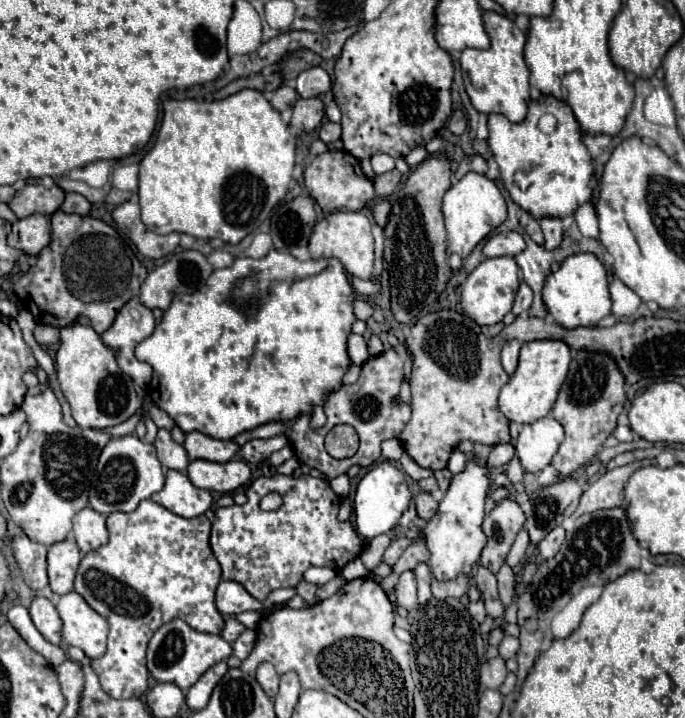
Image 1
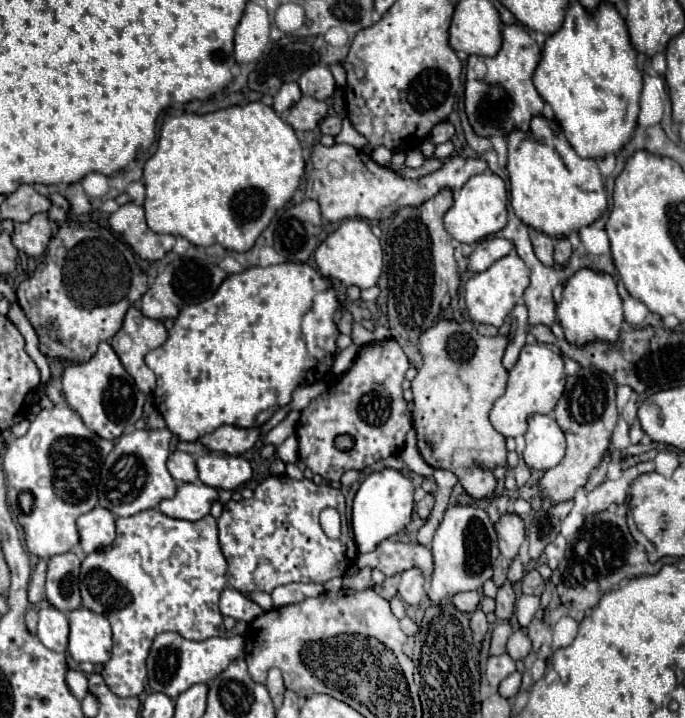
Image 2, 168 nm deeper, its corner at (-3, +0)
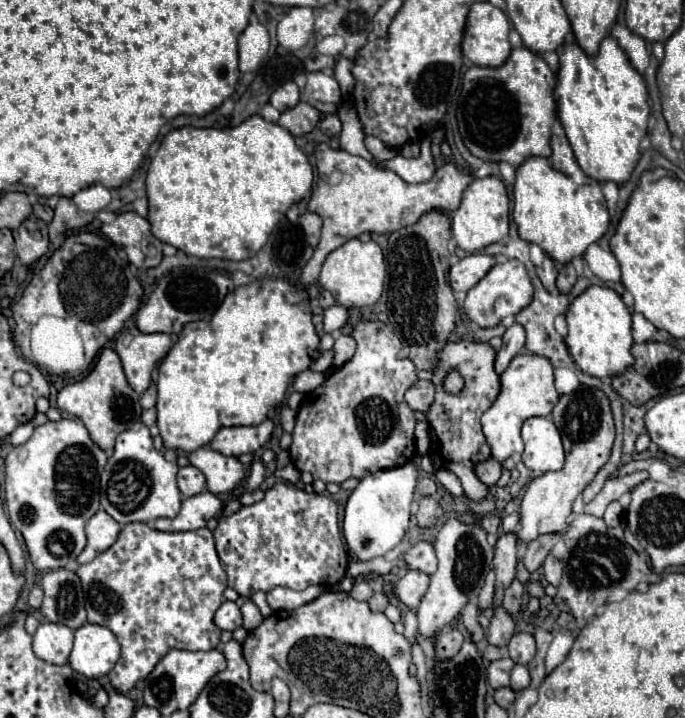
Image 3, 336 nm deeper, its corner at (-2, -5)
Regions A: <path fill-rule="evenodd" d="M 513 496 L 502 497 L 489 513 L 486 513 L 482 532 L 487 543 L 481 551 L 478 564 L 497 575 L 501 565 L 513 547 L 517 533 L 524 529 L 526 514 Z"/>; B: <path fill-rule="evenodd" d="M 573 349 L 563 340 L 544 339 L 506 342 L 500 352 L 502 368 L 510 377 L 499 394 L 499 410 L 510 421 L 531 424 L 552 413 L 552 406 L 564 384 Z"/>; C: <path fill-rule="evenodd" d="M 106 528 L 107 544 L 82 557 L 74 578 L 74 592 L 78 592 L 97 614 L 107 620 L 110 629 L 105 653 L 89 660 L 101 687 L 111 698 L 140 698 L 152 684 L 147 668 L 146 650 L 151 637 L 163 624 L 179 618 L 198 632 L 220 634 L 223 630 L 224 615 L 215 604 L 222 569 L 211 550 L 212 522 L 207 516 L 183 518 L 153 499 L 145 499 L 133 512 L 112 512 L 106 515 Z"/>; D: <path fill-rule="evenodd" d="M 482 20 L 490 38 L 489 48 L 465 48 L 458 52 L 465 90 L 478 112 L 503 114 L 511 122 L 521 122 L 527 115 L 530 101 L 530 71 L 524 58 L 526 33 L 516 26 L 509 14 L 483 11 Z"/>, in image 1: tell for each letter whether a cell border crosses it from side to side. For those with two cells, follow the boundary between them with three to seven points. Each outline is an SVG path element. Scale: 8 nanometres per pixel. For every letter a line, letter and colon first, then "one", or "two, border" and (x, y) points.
A: one
B: two, border (523, 342), (518, 353), (516, 368), (510, 377)
C: one
D: one

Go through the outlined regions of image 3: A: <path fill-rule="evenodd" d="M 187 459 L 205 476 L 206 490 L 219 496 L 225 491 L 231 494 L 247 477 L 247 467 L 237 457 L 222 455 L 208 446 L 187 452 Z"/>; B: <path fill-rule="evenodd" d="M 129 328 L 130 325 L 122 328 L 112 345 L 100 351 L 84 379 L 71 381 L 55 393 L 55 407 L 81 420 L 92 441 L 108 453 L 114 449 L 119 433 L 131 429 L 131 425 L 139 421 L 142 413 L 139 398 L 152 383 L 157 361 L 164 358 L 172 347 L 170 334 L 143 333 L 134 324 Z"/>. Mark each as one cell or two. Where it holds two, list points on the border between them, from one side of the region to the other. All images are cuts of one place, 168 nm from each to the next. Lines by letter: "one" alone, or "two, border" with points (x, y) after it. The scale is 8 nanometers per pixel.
A: one
B: two, border (112, 344), (114, 351), (120, 359), (124, 377), (128, 384), (140, 395)

